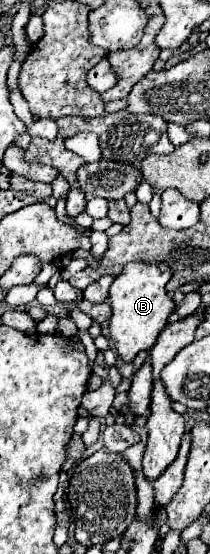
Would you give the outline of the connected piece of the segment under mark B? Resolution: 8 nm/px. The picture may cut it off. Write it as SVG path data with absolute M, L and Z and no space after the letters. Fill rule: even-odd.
M130 262L124 266L124 270L114 278L110 286L110 306L112 306L112 318L110 318L110 338L122 356L122 360L132 362L138 352L150 350L160 334L160 330L168 324L168 316L176 310L176 304L172 296L166 292L166 284L172 278L172 270L168 264L150 264L150 262Z

